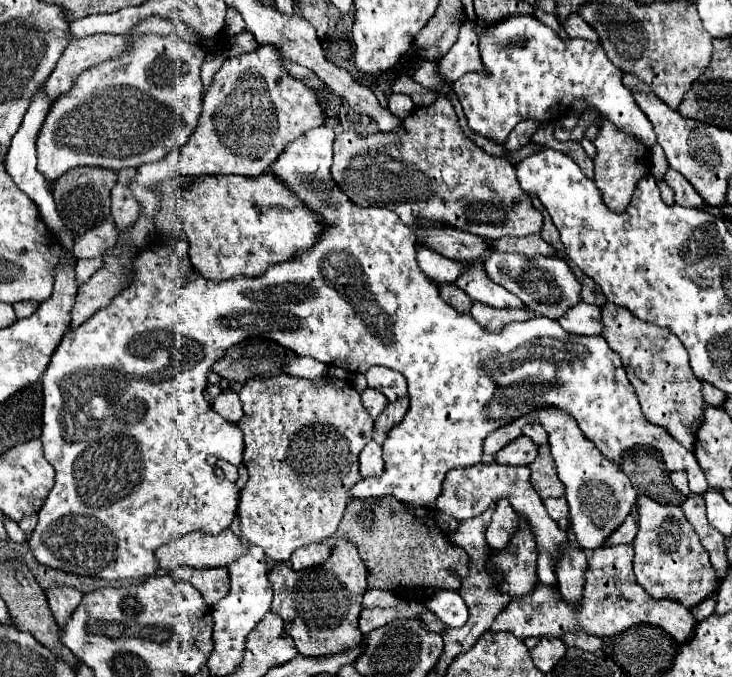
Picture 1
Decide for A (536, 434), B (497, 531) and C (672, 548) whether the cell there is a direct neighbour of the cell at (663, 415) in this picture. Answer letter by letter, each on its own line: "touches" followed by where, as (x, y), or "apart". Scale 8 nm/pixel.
A: apart
B: apart
C: apart

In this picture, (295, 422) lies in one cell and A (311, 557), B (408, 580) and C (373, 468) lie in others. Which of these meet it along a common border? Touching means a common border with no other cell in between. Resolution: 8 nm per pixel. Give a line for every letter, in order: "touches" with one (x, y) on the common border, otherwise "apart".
A: touches (303, 547)
B: touches (339, 522)
C: touches (358, 458)

